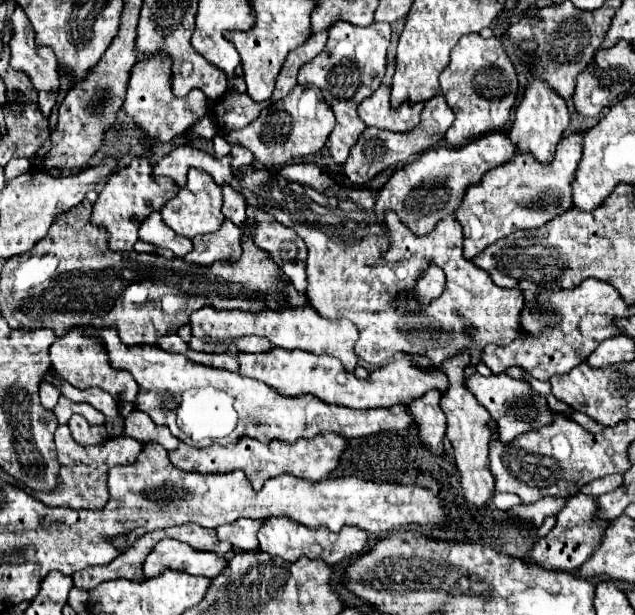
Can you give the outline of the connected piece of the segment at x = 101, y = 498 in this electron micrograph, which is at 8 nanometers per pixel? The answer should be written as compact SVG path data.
M59 425L55 431L55 445L57 445L57 459L59 459L59 479L61 489L55 493L33 493L25 489L27 493L35 495L49 507L73 507L73 509L102 509L107 503L107 471L115 465L127 465L135 462L137 455L143 449L143 443L131 439L131 437L113 437L107 439L101 445L81 447L73 441L71 431L67 425Z

